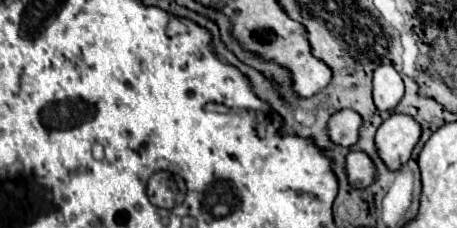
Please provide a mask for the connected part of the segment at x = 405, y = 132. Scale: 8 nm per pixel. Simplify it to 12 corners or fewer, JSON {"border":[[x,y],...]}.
{"border":[[390,114],[376,132],[376,148],[390,170],[410,160],[420,124]]}

